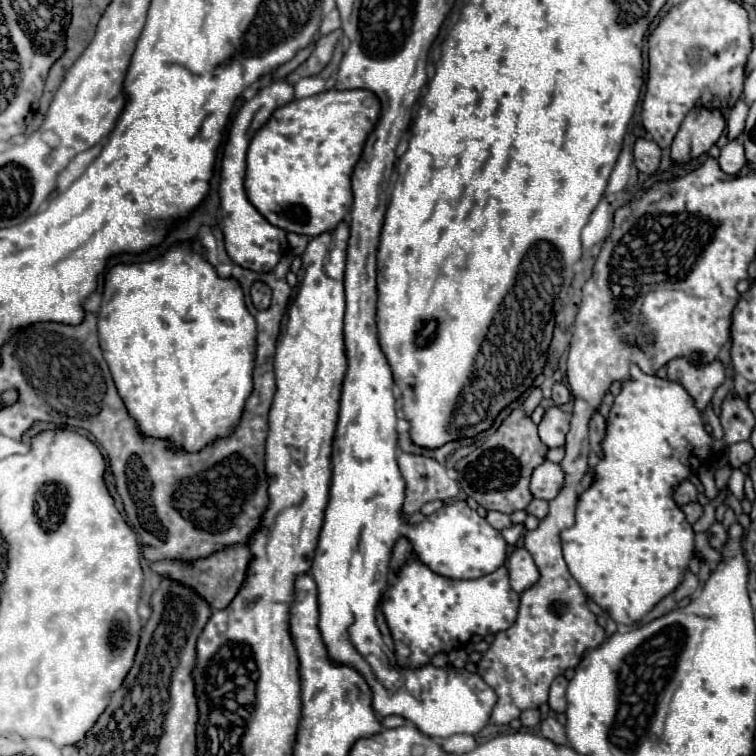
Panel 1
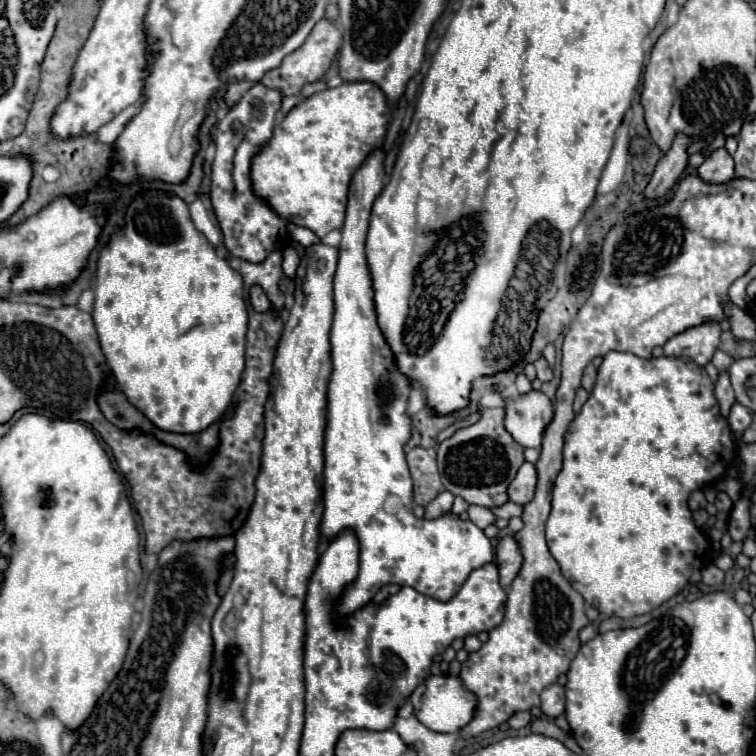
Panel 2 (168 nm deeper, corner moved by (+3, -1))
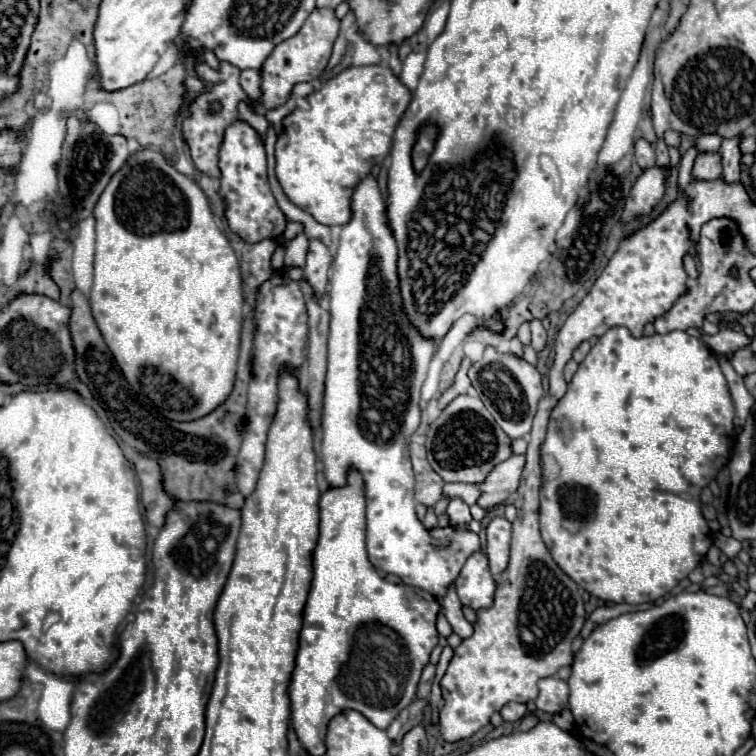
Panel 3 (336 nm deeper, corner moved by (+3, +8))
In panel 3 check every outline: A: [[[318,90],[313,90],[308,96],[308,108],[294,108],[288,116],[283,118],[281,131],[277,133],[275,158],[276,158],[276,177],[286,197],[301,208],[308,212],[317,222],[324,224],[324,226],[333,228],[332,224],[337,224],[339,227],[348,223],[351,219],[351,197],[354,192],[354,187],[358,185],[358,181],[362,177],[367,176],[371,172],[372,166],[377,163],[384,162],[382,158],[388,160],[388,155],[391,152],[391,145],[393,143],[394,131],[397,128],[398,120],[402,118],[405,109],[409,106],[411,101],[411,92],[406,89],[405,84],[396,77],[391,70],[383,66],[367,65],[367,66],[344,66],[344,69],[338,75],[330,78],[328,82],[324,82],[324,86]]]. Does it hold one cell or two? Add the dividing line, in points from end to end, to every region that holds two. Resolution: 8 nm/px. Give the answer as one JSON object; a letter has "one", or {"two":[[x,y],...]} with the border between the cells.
{"A":"one"}

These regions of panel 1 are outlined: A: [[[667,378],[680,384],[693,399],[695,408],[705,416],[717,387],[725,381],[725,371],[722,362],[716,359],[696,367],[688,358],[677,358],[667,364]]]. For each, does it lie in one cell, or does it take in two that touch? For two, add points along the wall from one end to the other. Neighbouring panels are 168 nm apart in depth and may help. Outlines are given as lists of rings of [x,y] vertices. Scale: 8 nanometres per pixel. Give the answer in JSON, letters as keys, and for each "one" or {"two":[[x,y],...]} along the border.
{"A":"one"}

